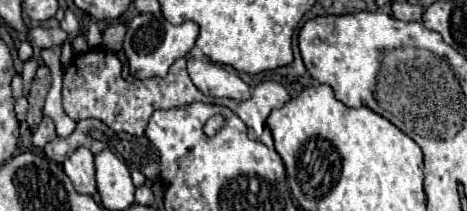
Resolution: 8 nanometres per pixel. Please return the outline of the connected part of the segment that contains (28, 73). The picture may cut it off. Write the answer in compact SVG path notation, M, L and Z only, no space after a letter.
M35 58L28 60L23 64L22 81L23 81L23 94L28 97L30 92L32 80L36 74L38 63Z

